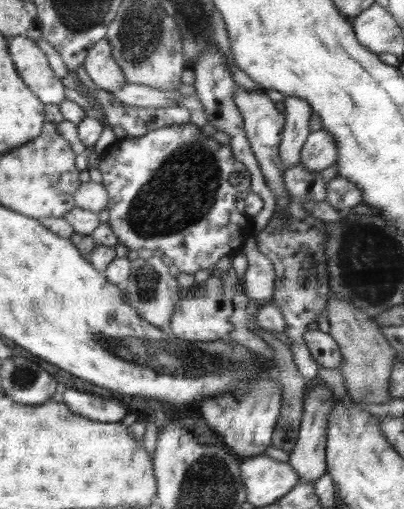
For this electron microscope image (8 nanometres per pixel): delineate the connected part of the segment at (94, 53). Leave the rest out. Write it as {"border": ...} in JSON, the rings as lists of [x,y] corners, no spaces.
{"border":[[[106,38],[90,48],[83,66],[90,80],[100,89],[114,92],[126,84],[126,77],[112,58],[112,45]]]}

